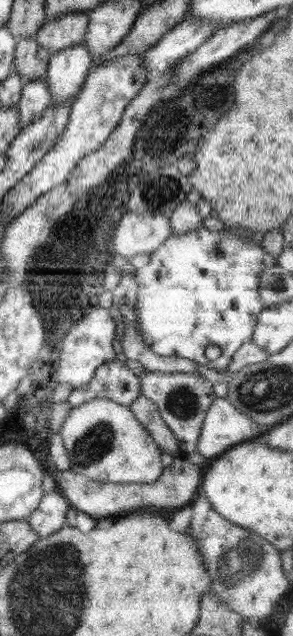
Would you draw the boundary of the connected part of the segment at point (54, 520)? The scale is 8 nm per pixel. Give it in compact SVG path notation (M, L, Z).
M55 488L43 495L37 509L26 520L40 538L47 537L67 525L65 513L69 507L66 497Z

